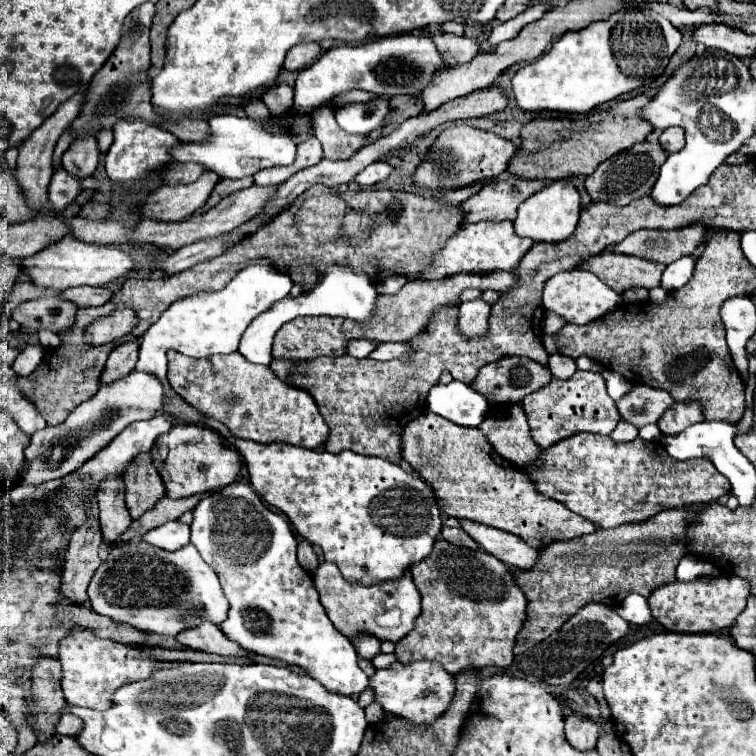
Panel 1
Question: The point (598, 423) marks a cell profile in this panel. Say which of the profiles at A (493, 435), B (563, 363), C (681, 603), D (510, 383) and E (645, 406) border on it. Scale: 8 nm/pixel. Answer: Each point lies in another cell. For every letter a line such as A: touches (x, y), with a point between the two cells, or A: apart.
A: touches (529, 427)
B: touches (565, 378)
C: apart
D: touches (536, 391)
E: touches (618, 410)

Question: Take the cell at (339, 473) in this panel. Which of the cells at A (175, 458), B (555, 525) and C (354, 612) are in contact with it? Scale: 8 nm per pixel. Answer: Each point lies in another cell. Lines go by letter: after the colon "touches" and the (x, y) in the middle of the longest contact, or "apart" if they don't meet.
A: touches (233, 446)
B: touches (432, 489)
C: touches (358, 582)

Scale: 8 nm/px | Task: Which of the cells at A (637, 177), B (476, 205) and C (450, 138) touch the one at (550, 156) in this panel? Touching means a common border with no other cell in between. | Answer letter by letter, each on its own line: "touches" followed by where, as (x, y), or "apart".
A: touches (613, 155)
B: touches (526, 178)
C: touches (511, 160)

